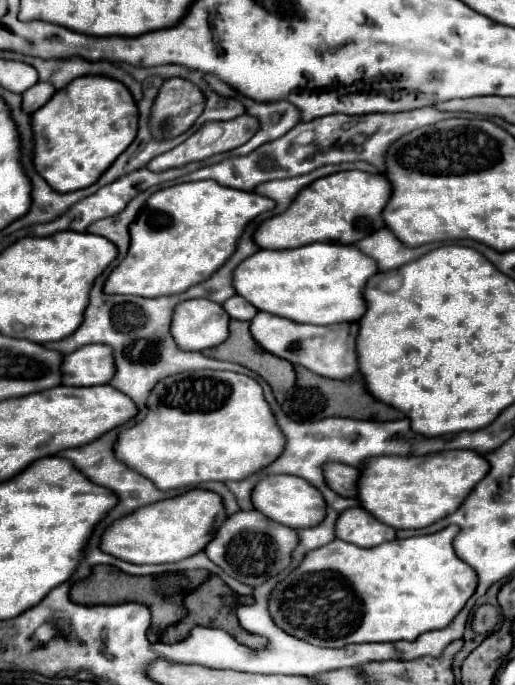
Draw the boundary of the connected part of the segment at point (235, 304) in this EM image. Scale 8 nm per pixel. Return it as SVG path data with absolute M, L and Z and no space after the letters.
M232 296L232 298L228 298L224 304L222 304L222 308L228 312L228 316L230 318L234 318L234 320L252 320L254 316L256 316L256 308L250 304L250 302L246 302L242 296Z

